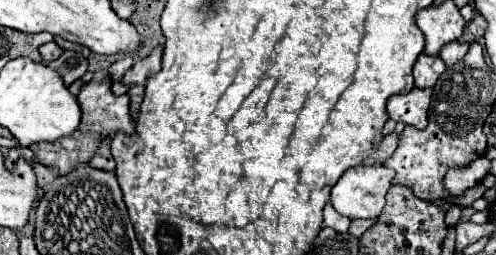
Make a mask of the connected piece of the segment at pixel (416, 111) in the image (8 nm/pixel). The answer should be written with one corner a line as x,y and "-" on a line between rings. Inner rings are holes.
412,88
408,94
394,94
386,106
388,116
396,122
404,122
414,128
424,128
428,124
430,98
430,88

